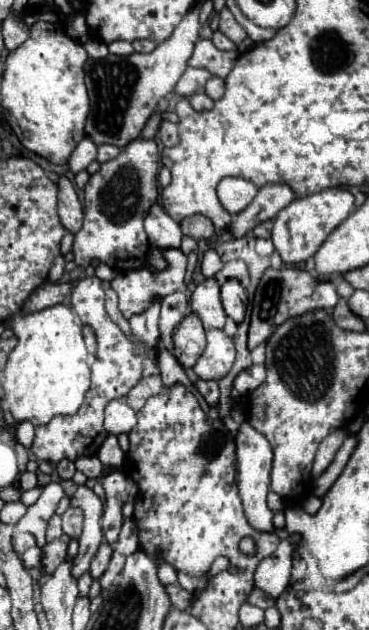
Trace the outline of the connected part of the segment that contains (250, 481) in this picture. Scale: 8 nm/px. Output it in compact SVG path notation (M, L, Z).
M246 420L240 428L239 434L235 436L235 456L237 456L237 486L239 486L239 496L243 500L243 508L247 514L247 520L251 526L273 532L273 512L267 506L267 494L269 494L269 474L271 474L271 462L273 462L273 450L263 434L259 434L255 428Z

